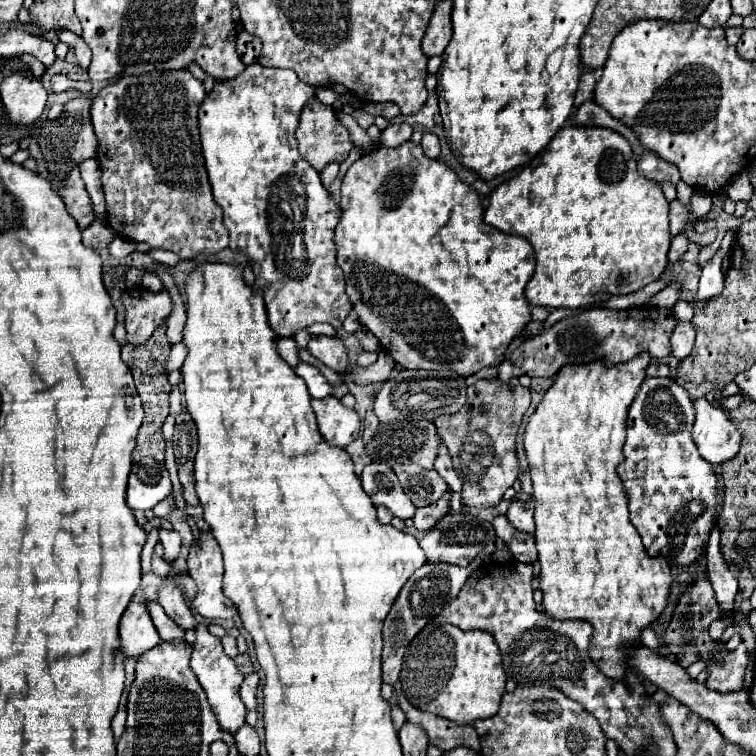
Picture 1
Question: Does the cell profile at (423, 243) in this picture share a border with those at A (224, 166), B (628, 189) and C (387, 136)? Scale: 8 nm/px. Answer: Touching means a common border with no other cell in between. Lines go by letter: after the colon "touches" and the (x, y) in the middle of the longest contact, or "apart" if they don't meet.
A: touches (336, 261)
B: touches (520, 236)
C: touches (393, 146)

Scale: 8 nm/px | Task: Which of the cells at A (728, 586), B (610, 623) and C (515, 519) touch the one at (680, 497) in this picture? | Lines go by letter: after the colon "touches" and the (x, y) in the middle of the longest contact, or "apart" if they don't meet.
A: touches (709, 534)
B: touches (624, 485)
C: apart

